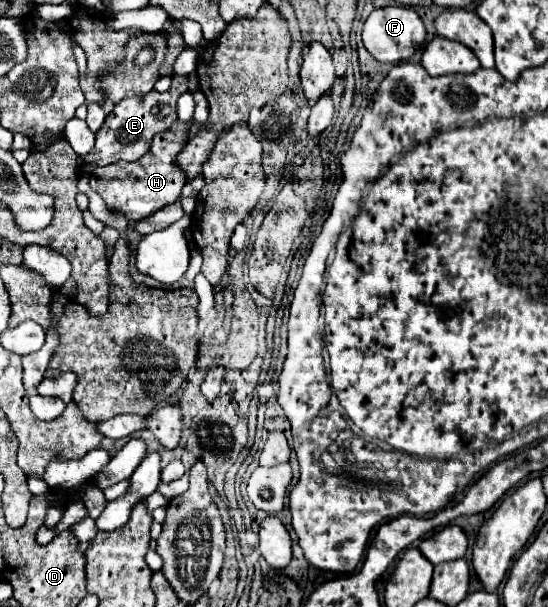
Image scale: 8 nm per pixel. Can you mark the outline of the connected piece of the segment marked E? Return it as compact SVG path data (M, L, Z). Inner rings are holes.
M188 74L186 76L172 76L172 86L170 86L168 92L160 94L160 92L152 90L150 94L146 94L142 98L124 98L122 102L118 102L114 106L114 110L106 116L100 130L96 132L94 148L86 156L78 156L78 175L92 174L96 167L108 166L108 164L114 164L118 160L134 162L134 160L142 158L148 152L152 138L160 132L168 130L174 124L174 120L176 120L176 100L186 90L188 90Z

